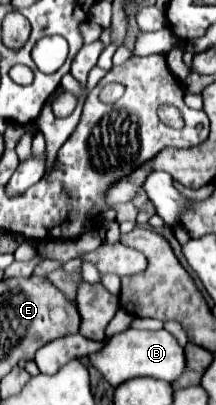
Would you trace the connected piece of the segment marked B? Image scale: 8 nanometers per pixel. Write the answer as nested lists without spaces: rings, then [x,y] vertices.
[[[126,329],[122,333],[116,333],[106,341],[102,351],[90,355],[90,361],[112,387],[118,387],[136,377],[152,377],[152,379],[162,379],[172,383],[186,369],[184,349],[178,345],[176,337],[166,329],[160,329],[160,331]]]

